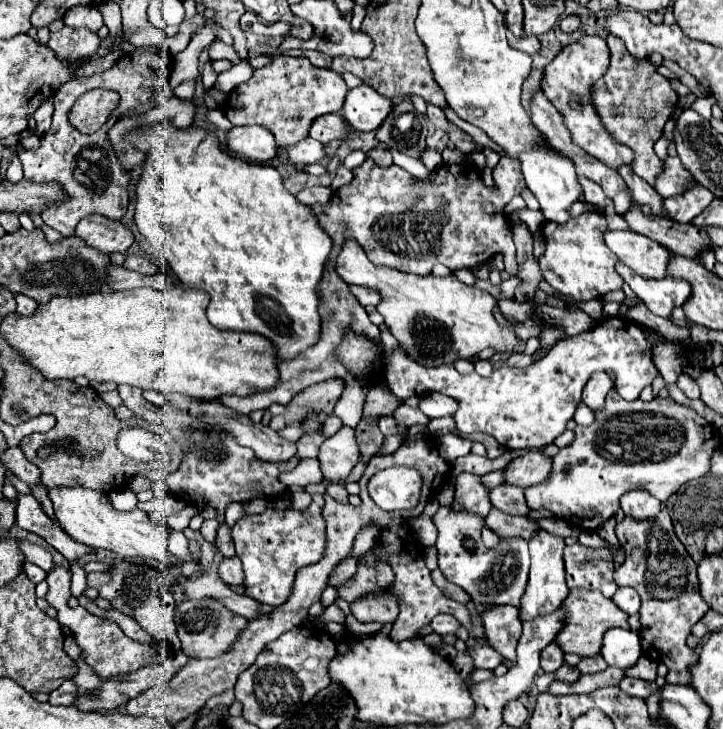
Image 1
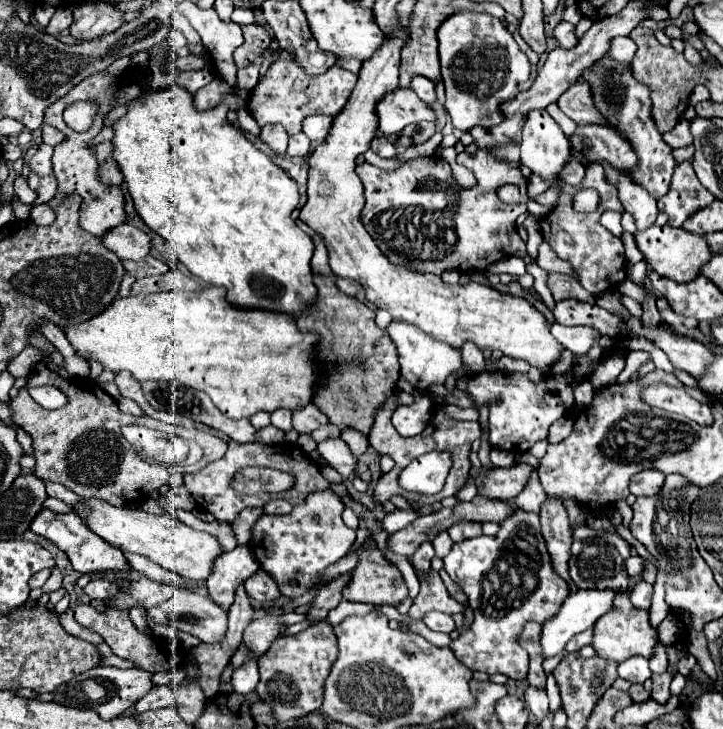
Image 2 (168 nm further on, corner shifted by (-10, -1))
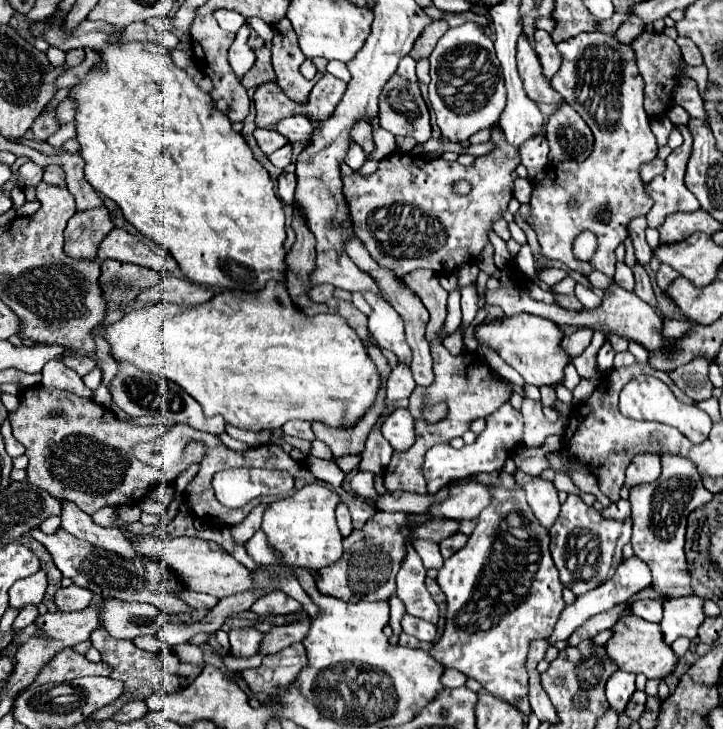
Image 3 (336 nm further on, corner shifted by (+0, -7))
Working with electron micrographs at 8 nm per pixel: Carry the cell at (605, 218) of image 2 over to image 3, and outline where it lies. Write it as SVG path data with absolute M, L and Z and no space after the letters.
M618 263L618 265L616 265L614 281L616 281L618 287L622 287L622 289L626 289L626 291L634 291L634 275L632 275L632 271L630 271L624 263Z

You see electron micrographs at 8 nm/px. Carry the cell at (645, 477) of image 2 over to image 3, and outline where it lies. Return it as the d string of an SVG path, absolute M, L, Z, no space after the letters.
M642 453L642 455L636 455L630 467L626 469L624 485L632 489L636 485L656 481L658 475L660 475L660 457L652 453Z

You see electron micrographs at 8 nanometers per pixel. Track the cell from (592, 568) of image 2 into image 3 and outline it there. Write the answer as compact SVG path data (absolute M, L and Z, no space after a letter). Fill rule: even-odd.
M568 495L566 503L562 505L562 511L550 529L550 551L552 559L560 571L562 583L574 593L582 595L586 591L596 589L608 579L608 571L612 567L612 555L616 541L624 529L624 523L604 519L594 507L588 507L578 495ZM558 555L558 561L556 561Z

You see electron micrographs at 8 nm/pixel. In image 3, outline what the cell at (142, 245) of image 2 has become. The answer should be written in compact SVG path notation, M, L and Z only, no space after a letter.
M114 229L112 233L106 235L106 239L98 247L96 259L98 261L116 259L116 261L134 263L134 265L140 265L140 267L152 267L152 269L160 271L162 275L166 273L164 259L154 255L136 235L130 235L124 229Z

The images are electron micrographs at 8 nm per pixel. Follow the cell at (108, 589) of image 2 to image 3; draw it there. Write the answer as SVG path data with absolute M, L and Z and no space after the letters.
M70 585L56 593L56 605L60 611L80 611L92 601L92 597L94 597L92 591Z

